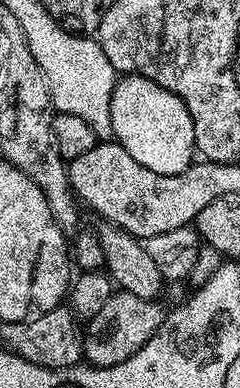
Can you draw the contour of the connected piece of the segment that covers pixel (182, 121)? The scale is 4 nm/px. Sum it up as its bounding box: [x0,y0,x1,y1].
[111,75,195,175]

